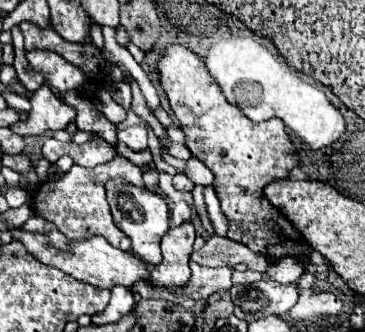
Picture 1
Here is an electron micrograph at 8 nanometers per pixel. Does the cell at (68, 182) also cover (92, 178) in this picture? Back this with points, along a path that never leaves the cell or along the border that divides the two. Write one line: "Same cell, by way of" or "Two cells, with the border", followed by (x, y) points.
Same cell, by way of (80, 180)

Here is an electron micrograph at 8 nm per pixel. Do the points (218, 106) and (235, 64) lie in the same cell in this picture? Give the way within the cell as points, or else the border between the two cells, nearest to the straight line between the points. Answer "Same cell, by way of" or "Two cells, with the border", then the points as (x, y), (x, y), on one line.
Two cells, with the border (201, 56), (201, 60), (204, 62), (210, 77), (214, 79), (216, 85), (219, 85), (226, 101), (239, 107), (242, 113), (254, 123)

